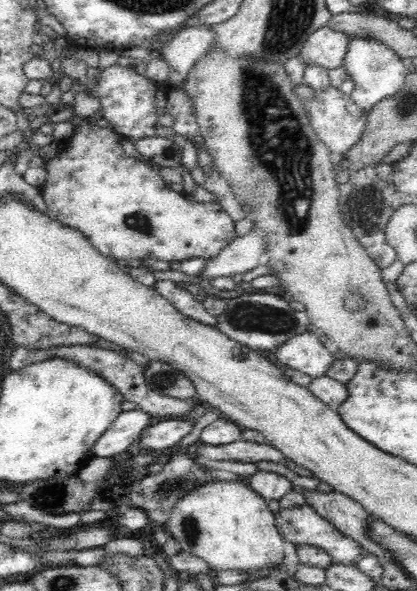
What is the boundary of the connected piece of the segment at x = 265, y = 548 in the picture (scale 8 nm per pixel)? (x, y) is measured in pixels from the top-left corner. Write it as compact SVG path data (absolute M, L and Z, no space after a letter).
M242 482L198 484L174 503L166 532L178 541L181 552L205 560L214 570L285 570L285 541L277 529L275 514L268 508L267 501Z

